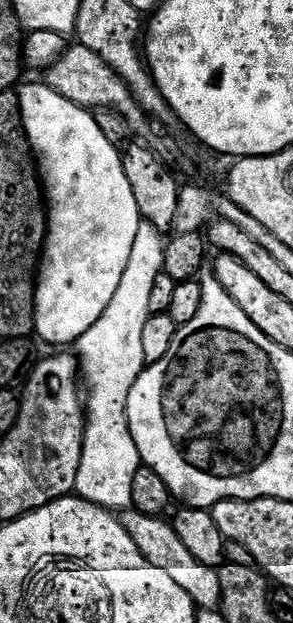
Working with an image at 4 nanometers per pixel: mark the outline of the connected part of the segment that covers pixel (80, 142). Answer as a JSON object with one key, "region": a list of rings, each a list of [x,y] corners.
{"region":[[[44,81],[27,83],[17,91],[17,99],[21,103],[21,120],[29,138],[29,145],[33,148],[35,163],[39,168],[40,178],[43,180],[43,195],[47,200],[47,234],[35,284],[37,304],[35,305],[33,325],[36,338],[41,338],[45,343],[73,345],[76,344],[79,337],[83,337],[83,333],[87,333],[87,329],[91,329],[91,325],[95,325],[95,321],[99,321],[99,317],[103,317],[107,305],[111,305],[111,297],[115,297],[115,289],[119,289],[119,281],[123,281],[123,273],[131,261],[131,245],[135,245],[135,233],[139,233],[139,225],[143,220],[139,213],[139,205],[135,205],[135,193],[131,193],[131,184],[127,181],[122,152],[115,145],[111,145],[111,141],[107,141],[107,137],[103,137],[97,124],[96,114],[92,110],[67,101],[67,97],[63,97],[58,91],[48,87]]]}

